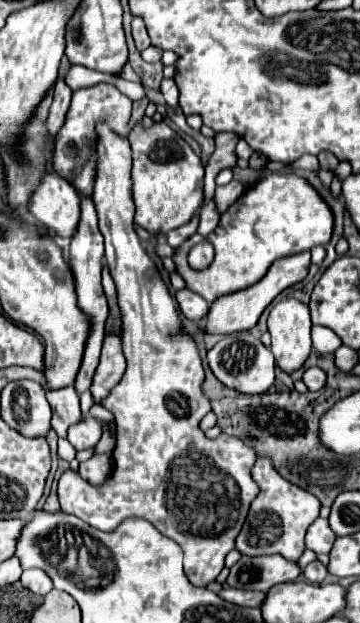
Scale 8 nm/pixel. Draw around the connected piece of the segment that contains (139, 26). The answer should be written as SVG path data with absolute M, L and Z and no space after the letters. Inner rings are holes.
M134 19L132 21L132 35L134 35L134 41L136 41L136 49L138 51L144 51L150 45L150 37L146 33L146 27L144 27L142 19Z

